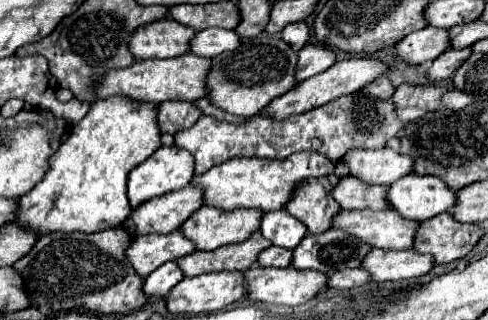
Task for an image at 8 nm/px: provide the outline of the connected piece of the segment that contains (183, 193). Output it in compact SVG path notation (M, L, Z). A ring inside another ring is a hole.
M187 185L179 191L157 197L135 209L123 223L131 235L149 233L173 233L177 231L199 207L203 207L201 187Z

